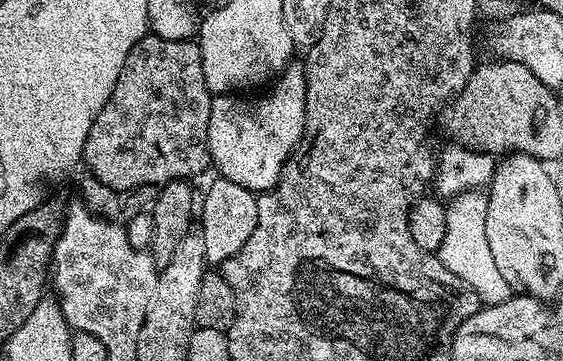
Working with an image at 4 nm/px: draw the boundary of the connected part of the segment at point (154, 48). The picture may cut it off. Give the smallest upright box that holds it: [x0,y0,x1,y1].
[81,34,212,222]

